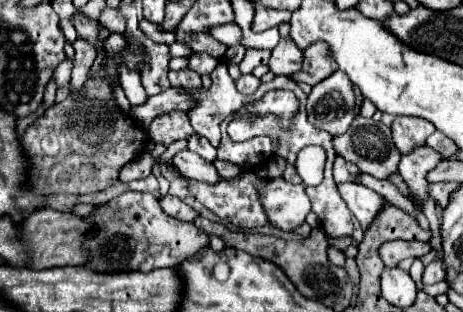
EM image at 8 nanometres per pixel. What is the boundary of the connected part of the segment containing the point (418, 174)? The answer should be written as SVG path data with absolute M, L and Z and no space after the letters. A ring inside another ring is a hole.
M423 146L423 148L417 148L417 152L411 152L407 156L401 158L401 164L399 164L399 172L411 192L411 200L413 204L423 210L421 202L425 202L429 198L429 182L427 182L427 172L431 172L439 162L443 160L443 156L429 148L429 146Z

